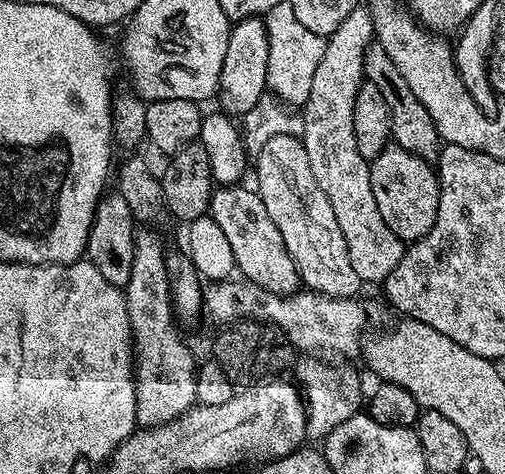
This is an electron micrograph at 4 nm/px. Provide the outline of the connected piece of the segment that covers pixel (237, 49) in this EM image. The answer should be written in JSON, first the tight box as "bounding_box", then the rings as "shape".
{"bounding_box":[216,16,268,118],"shape":[[[253,16],[237,21],[228,38],[228,54],[224,54],[224,70],[216,93],[221,111],[231,118],[242,118],[267,95],[268,30],[263,17]]]}

